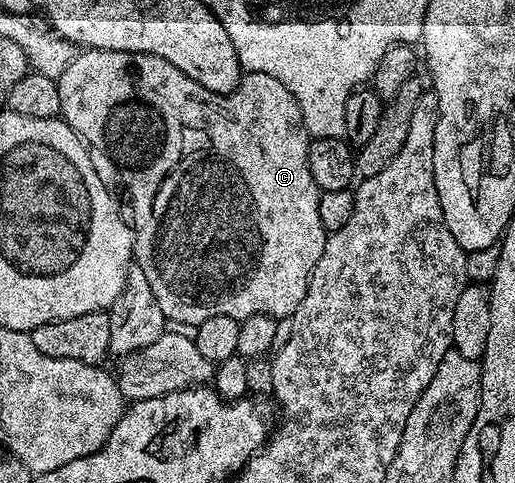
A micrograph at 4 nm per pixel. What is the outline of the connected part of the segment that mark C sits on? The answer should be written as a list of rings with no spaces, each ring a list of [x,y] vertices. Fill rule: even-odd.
[[[85,49],[85,50],[82,50],[82,51],[81,51],[81,52],[80,52],[80,53],[79,53],[79,54],[78,54],[78,55],[77,55],[77,56],[76,56],[76,58],[74,58],[74,59],[73,59],[73,61],[72,61],[72,63],[71,63],[71,65],[70,65],[70,66],[69,66],[69,68],[67,68],[67,70],[66,70],[66,71],[65,71],[65,72],[63,72],[63,74],[62,74],[62,75],[61,75],[61,76],[59,76],[59,78],[58,78],[58,79],[57,79],[57,88],[58,88],[58,89],[59,89],[59,95],[60,95],[60,97],[61,97],[61,109],[62,109],[62,114],[63,114],[63,118],[64,118],[64,120],[65,120],[65,122],[66,122],[66,123],[68,123],[68,124],[69,124],[69,126],[70,126],[70,127],[72,127],[72,128],[73,128],[73,130],[74,130],[74,131],[76,131],[76,132],[77,132],[77,134],[78,134],[78,135],[80,135],[80,136],[81,136],[81,138],[82,138],[82,139],[84,139],[84,140],[86,140],[86,141],[92,141],[92,139],[97,139],[97,138],[99,138],[99,137],[100,137],[100,135],[105,135],[105,139],[106,139],[106,141],[107,141],[107,142],[109,142],[109,147],[110,147],[110,149],[111,149],[111,150],[113,150],[113,155],[114,155],[114,157],[115,157],[115,158],[117,158],[117,159],[118,159],[118,161],[119,161],[119,162],[121,162],[121,163],[122,163],[122,165],[123,165],[123,166],[125,166],[125,167],[126,167],[126,169],[127,169],[127,170],[129,170],[129,171],[134,171],[134,173],[135,173],[135,174],[137,174],[137,175],[141,175],[141,179],[142,179],[142,180],[141,180],[141,179],[133,179],[133,180],[131,180],[131,181],[130,181],[130,183],[129,183],[129,195],[130,195],[130,197],[131,197],[131,198],[133,198],[133,215],[134,215],[134,216],[133,216],[133,215],[132,215],[132,218],[133,218],[133,219],[134,219],[134,220],[135,220],[135,223],[136,223],[136,219],[135,219],[135,218],[137,218],[137,223],[138,223],[138,225],[139,225],[139,226],[141,226],[141,227],[146,227],[146,229],[147,229],[147,230],[149,230],[149,231],[158,231],[158,235],[157,235],[157,275],[158,275],[158,277],[159,277],[159,278],[161,278],[161,283],[162,283],[162,285],[163,285],[163,286],[165,286],[165,292],[164,292],[164,291],[163,291],[163,290],[162,290],[162,291],[161,291],[161,292],[160,292],[160,295],[159,295],[159,302],[160,302],[160,304],[161,304],[161,308],[163,308],[163,310],[164,310],[164,311],[165,311],[165,313],[166,313],[166,316],[168,316],[168,318],[169,318],[169,319],[170,319],[170,320],[173,320],[173,319],[178,319],[178,321],[179,321],[179,322],[181,322],[181,323],[193,323],[193,324],[192,324],[192,325],[199,325],[199,324],[201,324],[201,323],[202,323],[202,322],[203,322],[203,321],[207,321],[207,317],[219,317],[219,316],[220,316],[220,315],[226,315],[226,316],[227,316],[227,317],[235,317],[235,318],[236,318],[236,319],[240,319],[240,320],[242,320],[242,321],[244,321],[244,320],[246,320],[246,319],[250,319],[250,317],[251,317],[251,316],[252,316],[252,315],[271,315],[271,316],[274,316],[274,317],[282,317],[282,316],[281,316],[281,315],[289,315],[289,314],[291,314],[291,313],[292,313],[292,311],[293,311],[293,310],[295,310],[295,309],[296,309],[296,307],[297,307],[297,306],[299,306],[299,305],[300,305],[300,303],[301,303],[301,302],[303,302],[303,301],[304,301],[304,299],[305,299],[305,294],[307,294],[307,293],[308,293],[308,291],[309,291],[309,282],[311,282],[311,281],[312,281],[312,279],[313,279],[313,270],[315,270],[315,269],[316,269],[316,267],[318,267],[318,268],[320,268],[320,267],[321,267],[321,266],[322,266],[322,263],[323,263],[323,260],[324,260],[324,259],[325,259],[325,258],[326,258],[326,255],[327,255],[327,232],[326,232],[326,229],[325,229],[325,221],[324,221],[324,218],[323,218],[323,192],[322,192],[322,190],[321,190],[321,185],[320,185],[320,183],[318,183],[318,182],[317,182],[317,177],[316,177],[316,175],[314,175],[314,173],[313,173],[313,166],[312,166],[312,164],[311,164],[311,163],[310,163],[310,159],[309,159],[309,152],[310,152],[310,148],[311,148],[311,132],[310,132],[310,130],[309,130],[309,124],[308,124],[308,123],[306,123],[306,122],[305,122],[305,112],[304,112],[304,111],[302,111],[302,110],[301,110],[301,104],[300,104],[300,103],[298,103],[298,101],[297,101],[297,98],[295,98],[295,97],[294,97],[294,95],[293,95],[293,94],[291,94],[291,92],[290,92],[290,91],[289,91],[289,90],[288,90],[288,89],[287,89],[287,85],[283,85],[283,81],[279,81],[279,80],[278,80],[278,79],[276,79],[276,78],[275,78],[275,77],[271,77],[271,76],[270,76],[270,75],[268,75],[268,74],[267,74],[267,73],[253,73],[253,74],[250,74],[250,75],[249,75],[249,76],[248,76],[248,78],[246,78],[246,79],[245,79],[245,80],[244,80],[244,83],[243,83],[243,86],[242,86],[242,87],[241,87],[241,88],[240,88],[240,89],[238,89],[238,90],[236,90],[236,91],[234,91],[234,92],[233,92],[233,94],[232,94],[232,95],[220,95],[220,94],[219,94],[219,93],[215,93],[215,92],[214,92],[214,91],[212,91],[212,90],[211,90],[211,89],[207,89],[207,88],[206,88],[206,87],[204,87],[204,86],[203,86],[203,85],[199,85],[199,81],[195,81],[195,80],[194,80],[194,79],[192,79],[192,78],[191,78],[191,77],[187,77],[187,73],[183,73],[183,69],[179,69],[179,68],[178,68],[178,67],[177,67],[177,66],[175,66],[175,65],[174,65],[174,64],[173,64],[173,63],[172,63],[172,62],[171,62],[171,61],[167,61],[167,60],[166,60],[166,59],[164,59],[164,58],[163,58],[163,57],[161,57],[161,56],[159,56],[159,55],[149,55],[149,54],[148,54],[148,53],[146,53],[146,52],[145,52],[145,51],[94,51],[94,50],[92,50],[92,49]]]

